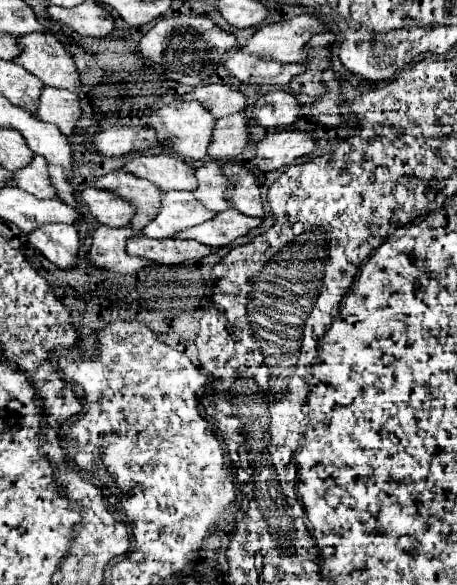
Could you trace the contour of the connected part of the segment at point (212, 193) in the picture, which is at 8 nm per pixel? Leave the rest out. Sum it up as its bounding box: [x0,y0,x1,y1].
[192,162,230,212]

